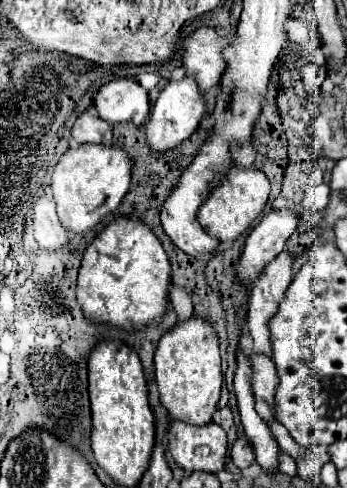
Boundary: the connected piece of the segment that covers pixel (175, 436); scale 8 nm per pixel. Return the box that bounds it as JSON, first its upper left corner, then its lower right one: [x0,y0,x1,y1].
[169,419,227,471]

